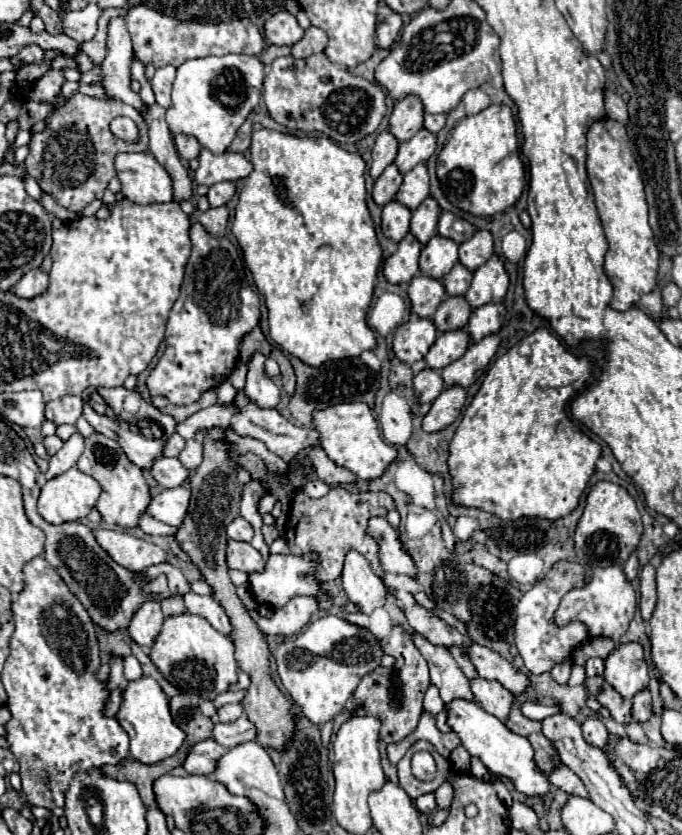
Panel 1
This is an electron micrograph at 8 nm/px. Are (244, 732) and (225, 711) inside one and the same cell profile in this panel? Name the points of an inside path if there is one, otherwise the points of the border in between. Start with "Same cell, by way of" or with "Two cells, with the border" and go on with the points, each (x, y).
Two cells, with the border (219, 721), (221, 723), (234, 722), (234, 720), (238, 720), (238, 718), (242, 716), (242, 714), (244, 713)

